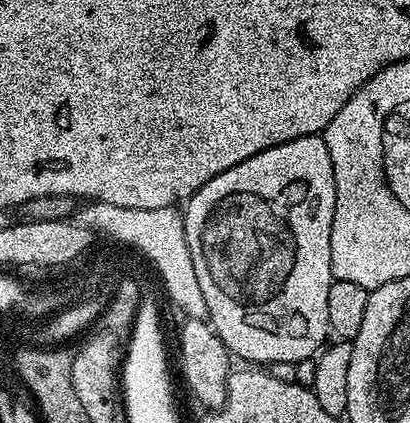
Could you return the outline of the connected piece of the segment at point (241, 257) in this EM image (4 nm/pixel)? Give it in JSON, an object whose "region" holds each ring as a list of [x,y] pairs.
{"region":[[[320,134],[294,138],[285,144],[270,146],[270,150],[262,150],[262,154],[254,154],[246,158],[246,162],[238,162],[238,166],[230,166],[230,170],[222,170],[214,178],[210,178],[210,182],[206,182],[206,186],[202,186],[183,205],[186,242],[190,246],[190,258],[194,258],[194,274],[198,274],[198,286],[202,286],[202,298],[206,298],[208,311],[206,319],[237,361],[248,360],[244,362],[252,366],[299,365],[300,360],[311,361],[329,339],[327,299],[334,281],[330,262],[330,230],[334,226],[335,205],[334,166],[330,162],[330,150],[326,150],[326,142]]]}

